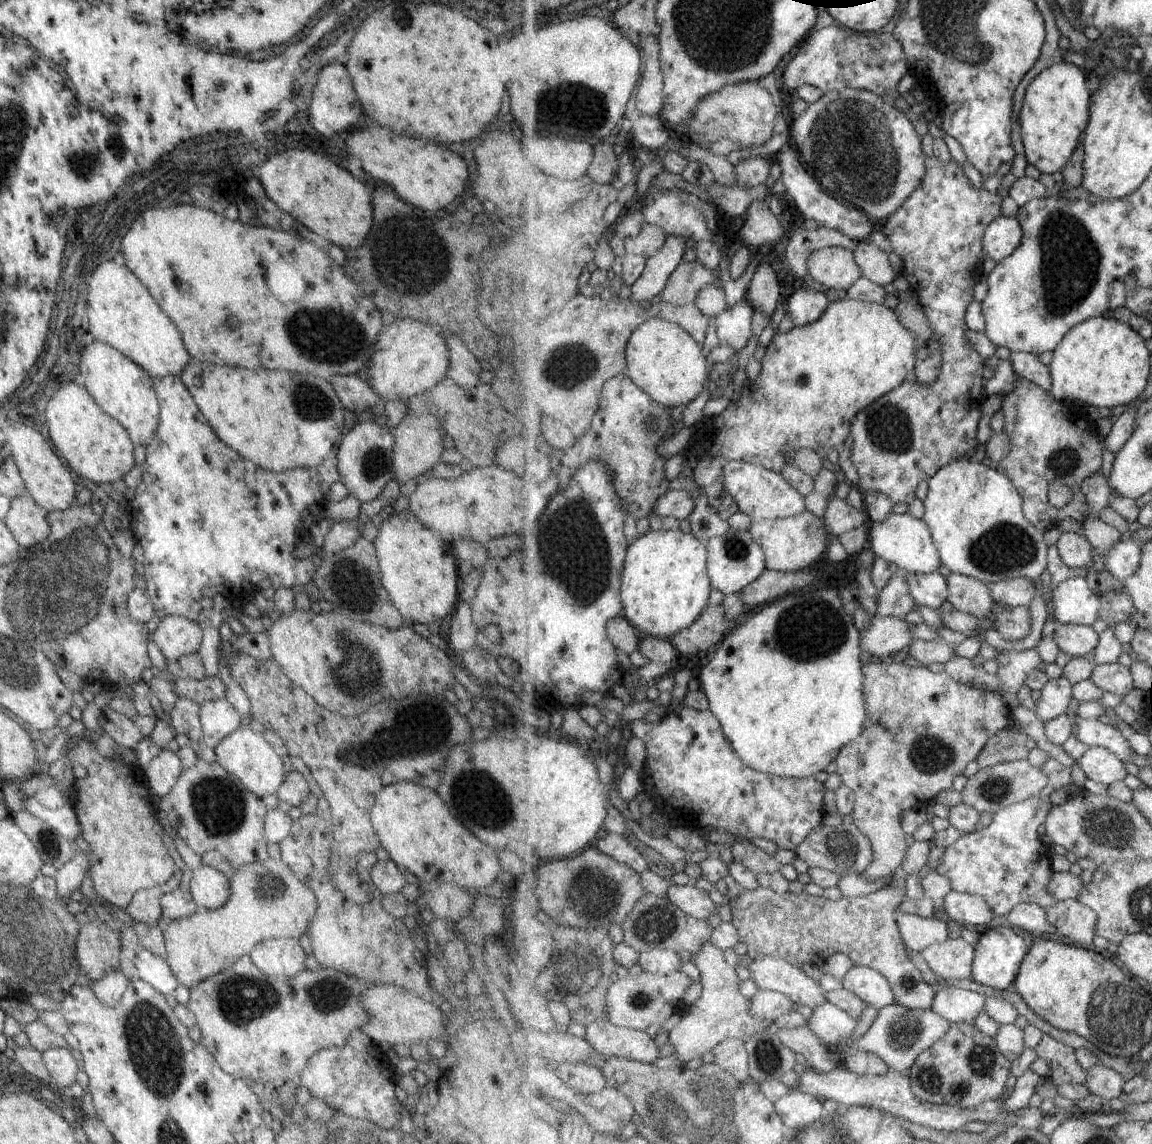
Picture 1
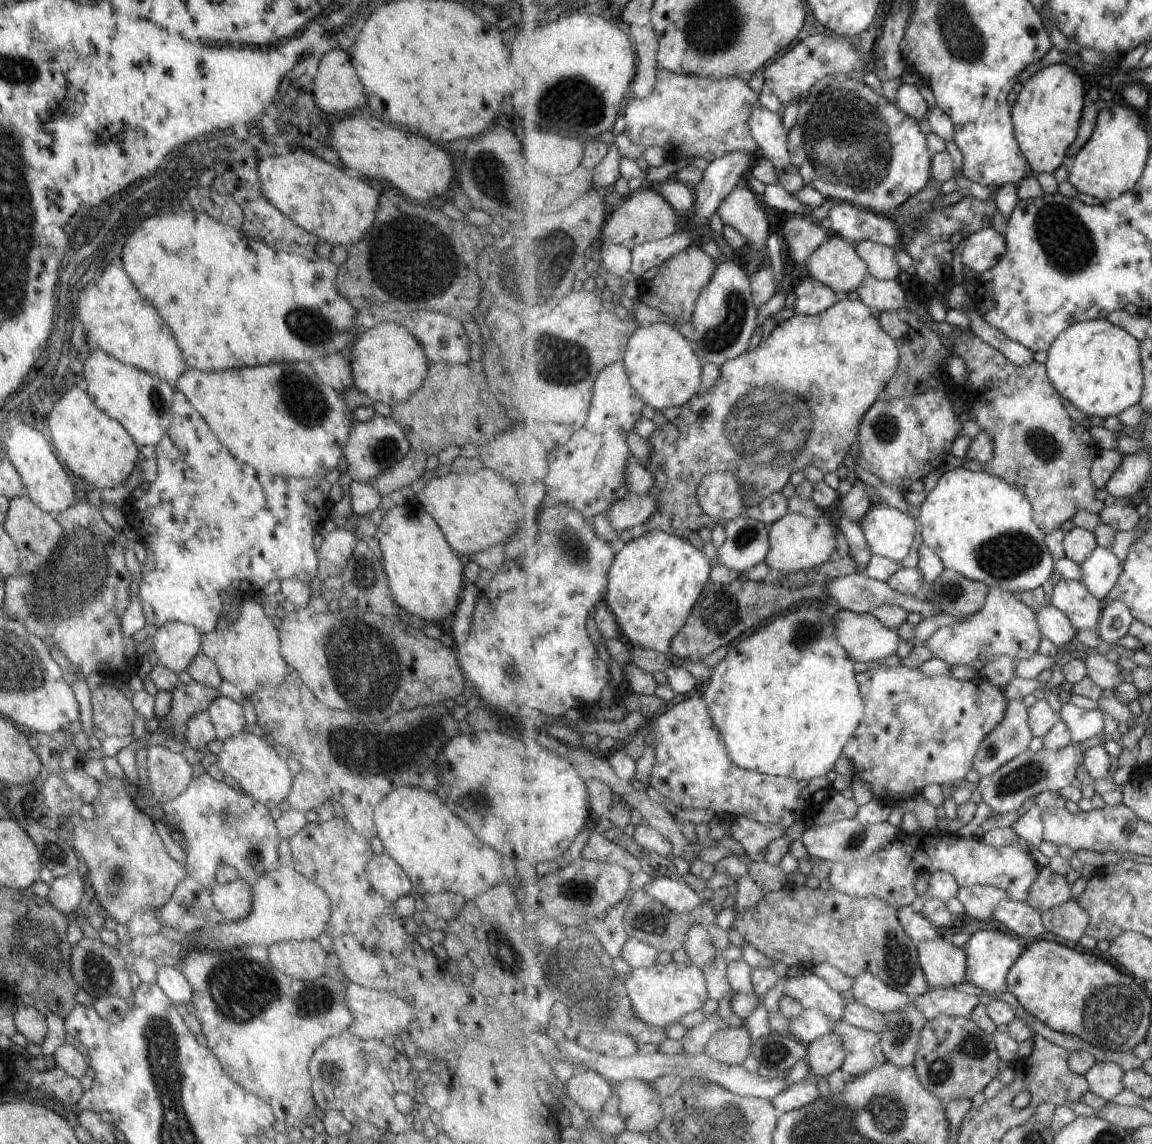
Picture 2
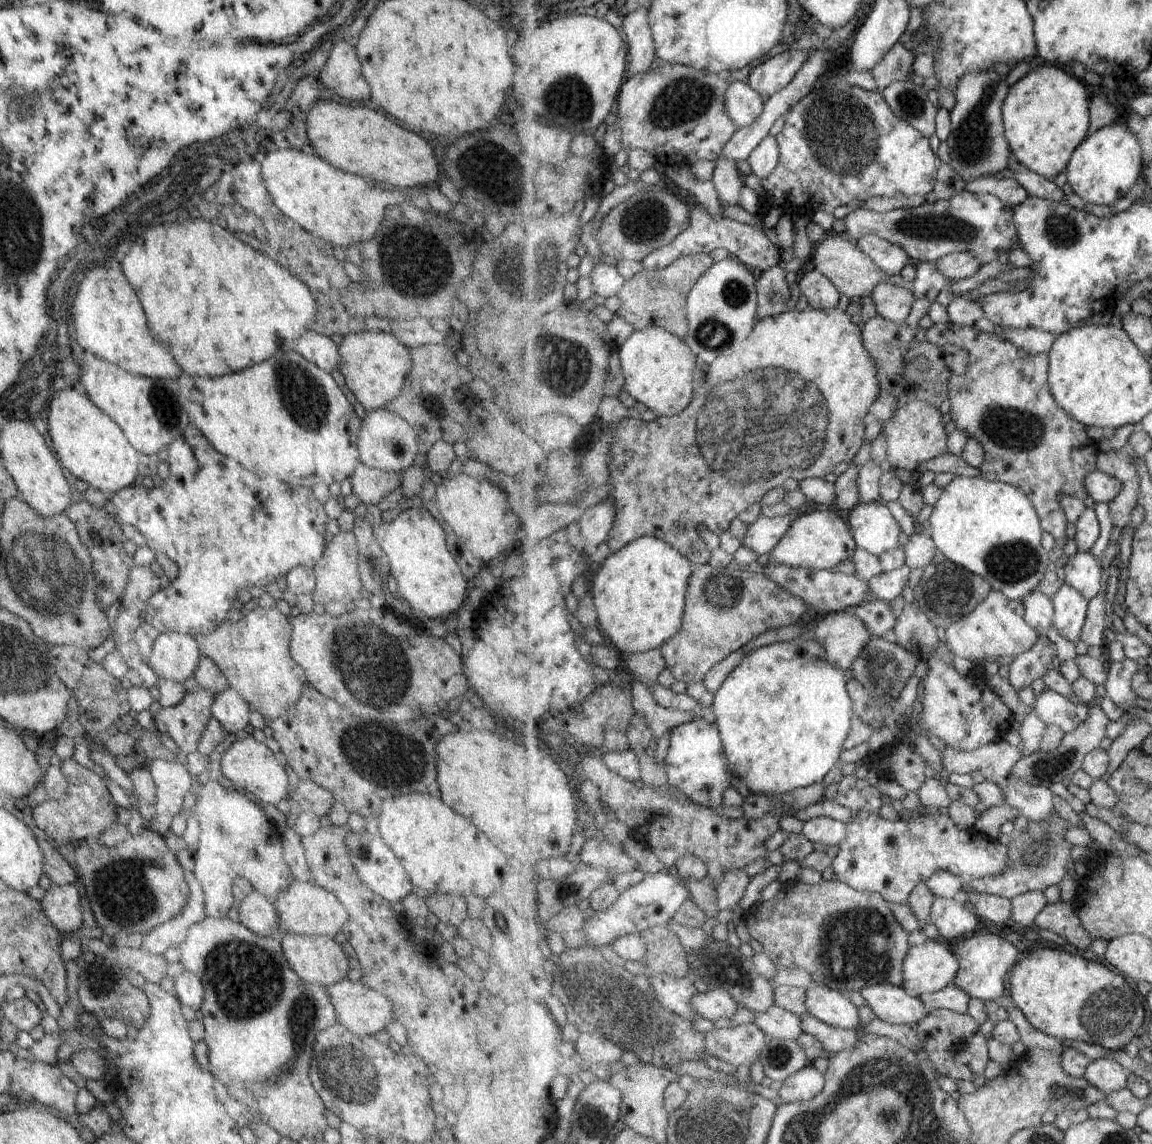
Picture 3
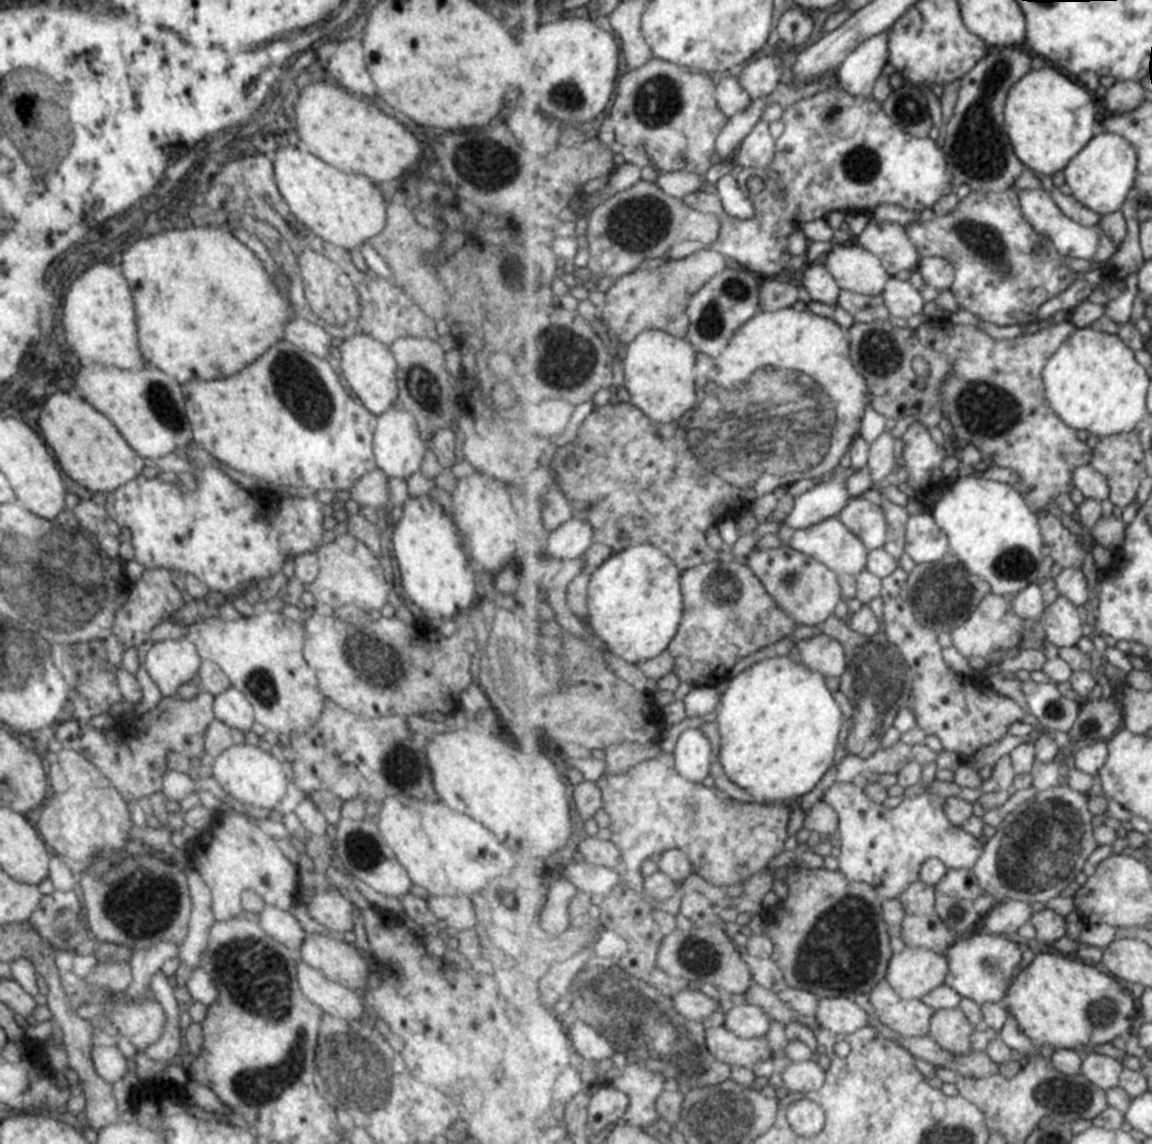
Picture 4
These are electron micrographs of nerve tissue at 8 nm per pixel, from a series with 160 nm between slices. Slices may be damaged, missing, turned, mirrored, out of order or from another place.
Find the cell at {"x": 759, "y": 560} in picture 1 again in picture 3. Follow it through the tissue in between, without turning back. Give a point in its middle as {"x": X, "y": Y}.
{"x": 764, "y": 534}

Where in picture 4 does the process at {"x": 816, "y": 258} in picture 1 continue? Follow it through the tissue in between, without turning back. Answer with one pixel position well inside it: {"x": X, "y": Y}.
{"x": 858, "y": 270}

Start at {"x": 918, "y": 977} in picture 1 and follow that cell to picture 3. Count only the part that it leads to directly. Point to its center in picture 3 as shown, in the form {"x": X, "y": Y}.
{"x": 849, "y": 939}

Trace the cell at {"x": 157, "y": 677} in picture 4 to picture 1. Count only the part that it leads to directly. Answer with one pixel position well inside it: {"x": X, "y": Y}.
{"x": 174, "y": 637}

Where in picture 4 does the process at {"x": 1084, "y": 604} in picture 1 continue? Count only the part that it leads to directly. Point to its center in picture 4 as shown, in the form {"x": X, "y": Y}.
{"x": 1062, "y": 624}

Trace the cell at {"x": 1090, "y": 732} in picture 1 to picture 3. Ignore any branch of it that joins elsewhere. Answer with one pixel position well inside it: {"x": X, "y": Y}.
{"x": 1056, "y": 710}

